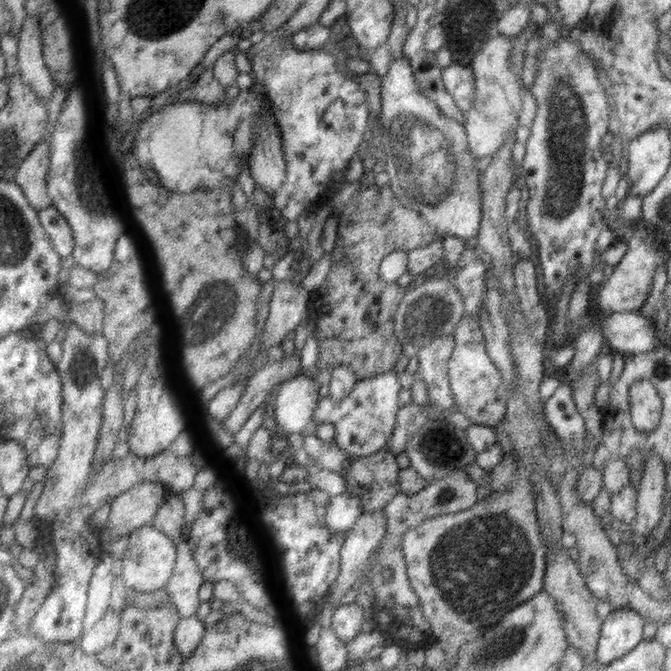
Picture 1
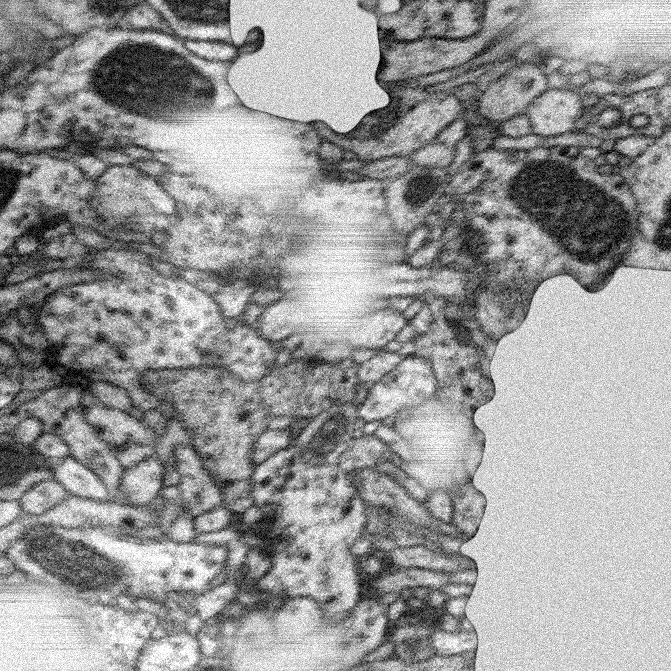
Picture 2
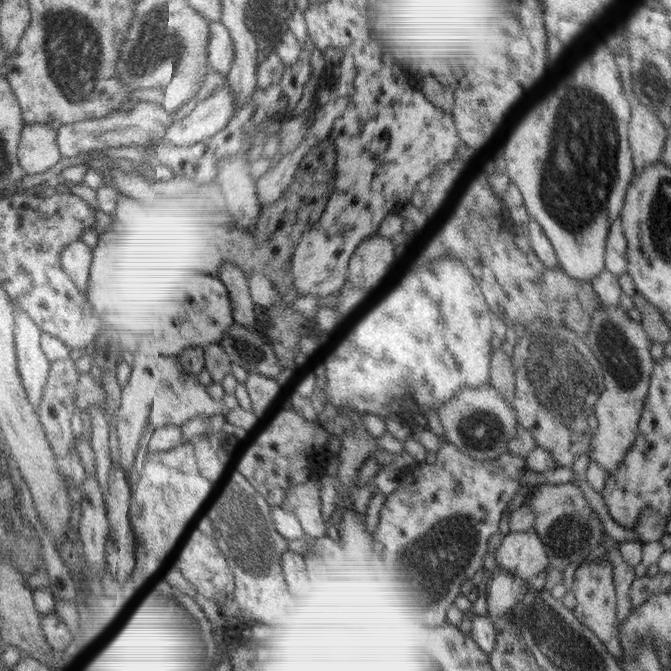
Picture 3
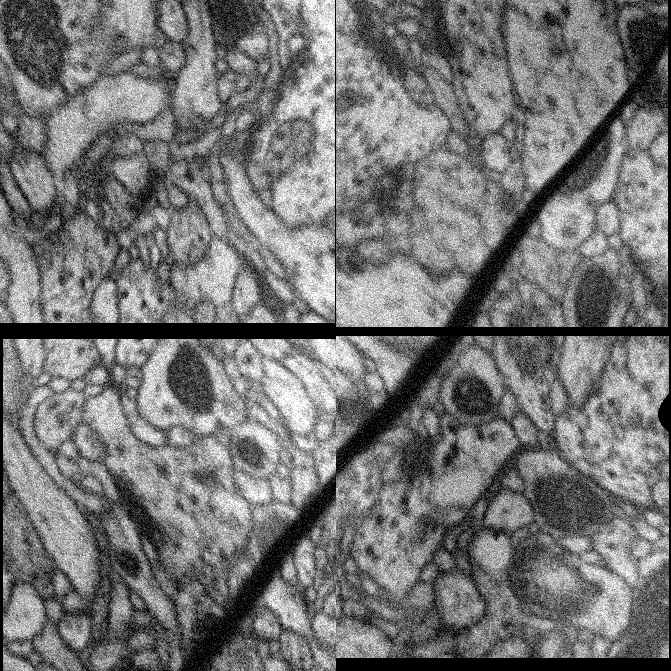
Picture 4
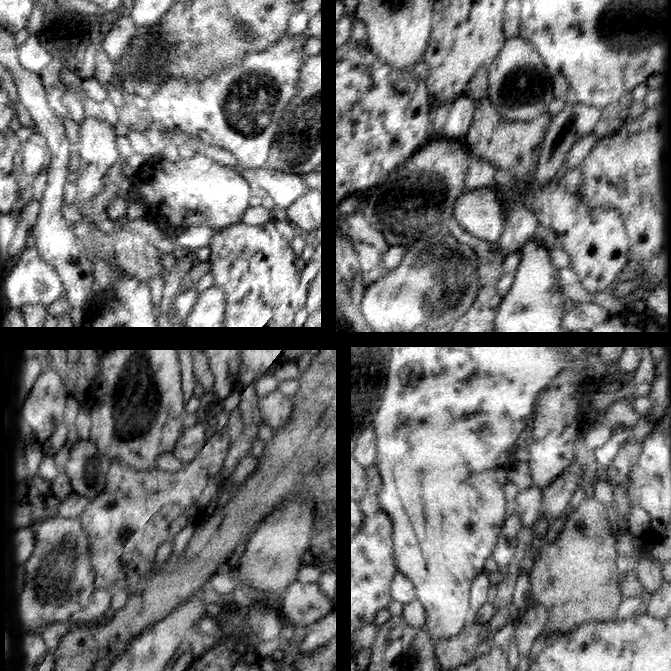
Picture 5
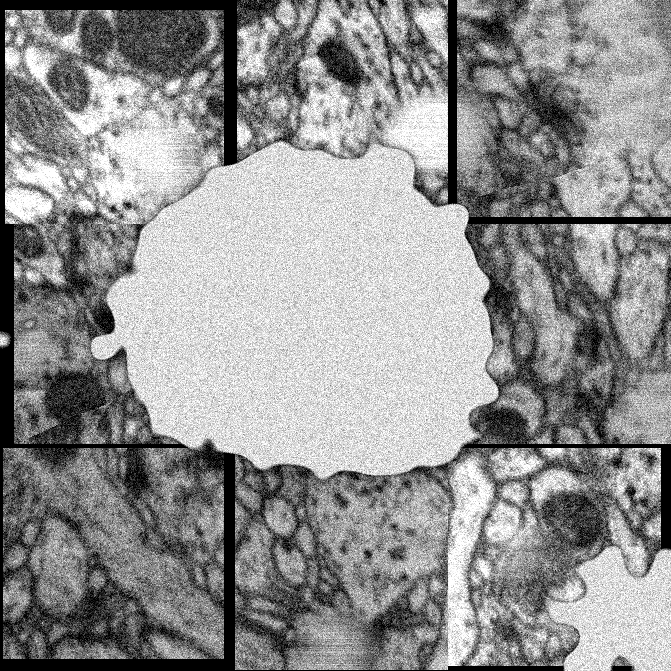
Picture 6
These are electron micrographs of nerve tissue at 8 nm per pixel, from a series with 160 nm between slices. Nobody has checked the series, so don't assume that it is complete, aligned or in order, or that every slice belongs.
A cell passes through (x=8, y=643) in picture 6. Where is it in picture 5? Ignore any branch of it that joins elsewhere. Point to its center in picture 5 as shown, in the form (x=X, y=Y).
(x=315, y=667)

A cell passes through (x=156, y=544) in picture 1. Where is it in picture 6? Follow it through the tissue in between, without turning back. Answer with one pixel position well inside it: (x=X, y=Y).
(x=504, y=519)

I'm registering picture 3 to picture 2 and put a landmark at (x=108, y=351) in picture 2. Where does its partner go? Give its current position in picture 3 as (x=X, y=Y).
(x=349, y=124)

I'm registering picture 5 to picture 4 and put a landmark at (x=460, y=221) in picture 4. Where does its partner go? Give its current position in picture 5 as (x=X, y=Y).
(x=579, y=585)

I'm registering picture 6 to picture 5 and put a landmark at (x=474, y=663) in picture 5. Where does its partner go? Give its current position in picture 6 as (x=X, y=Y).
(x=563, y=302)

